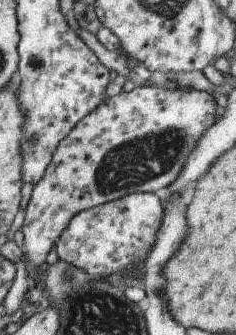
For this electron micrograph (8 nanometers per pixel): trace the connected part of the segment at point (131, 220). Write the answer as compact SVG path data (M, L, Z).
M136 192L75 213L53 245L57 257L83 269L90 276L110 276L114 272L122 272L125 268L132 270L135 264L140 264L141 260L149 256L151 244L163 216L161 203L160 194Z

